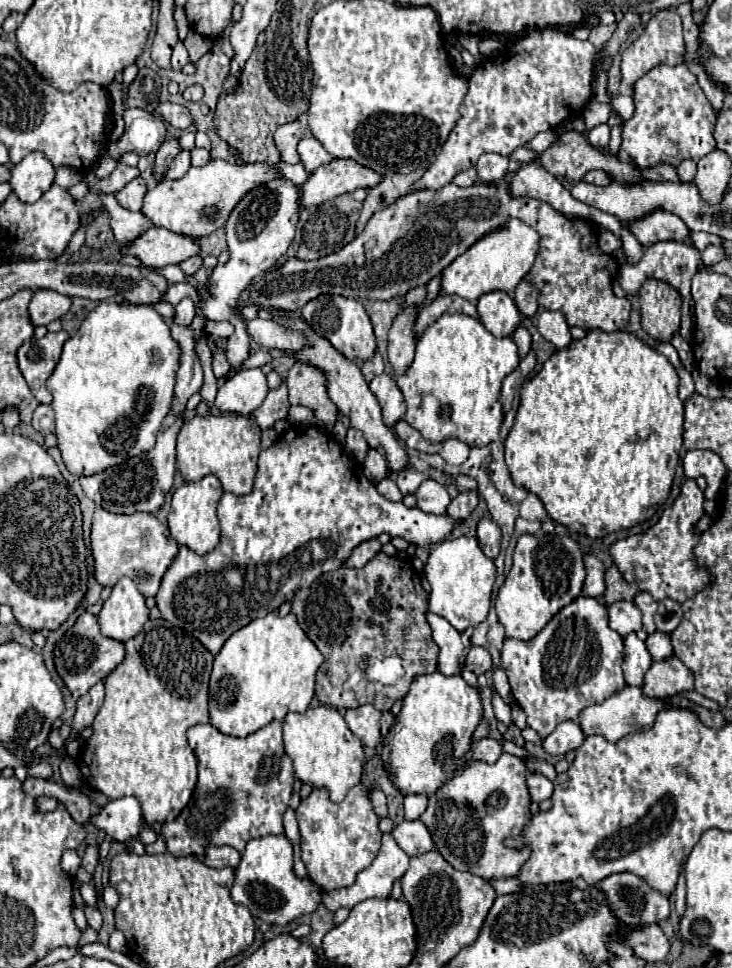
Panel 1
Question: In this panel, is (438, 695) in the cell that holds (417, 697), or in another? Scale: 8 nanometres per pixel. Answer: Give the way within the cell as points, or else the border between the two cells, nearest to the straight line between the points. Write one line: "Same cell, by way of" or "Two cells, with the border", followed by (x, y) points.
Same cell, by way of (428, 698)

